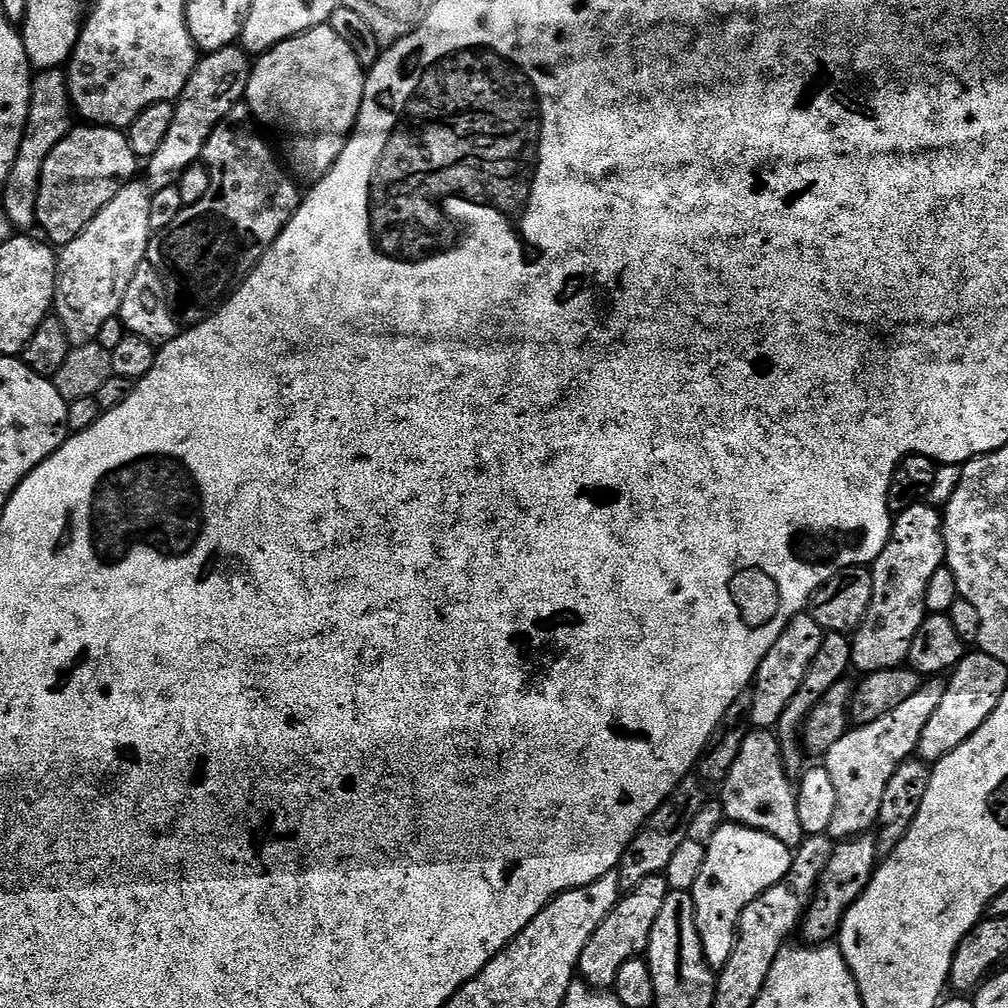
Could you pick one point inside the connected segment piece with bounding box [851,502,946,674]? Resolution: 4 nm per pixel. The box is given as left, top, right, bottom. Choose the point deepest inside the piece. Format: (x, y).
(915, 549)

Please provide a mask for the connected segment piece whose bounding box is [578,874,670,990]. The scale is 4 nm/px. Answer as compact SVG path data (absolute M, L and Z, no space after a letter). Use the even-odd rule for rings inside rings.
M661 874L642 878L638 886L621 895L614 910L610 910L598 930L594 930L590 942L586 942L586 950L582 950L578 969L579 979L594 989L611 989L618 978L618 970L622 970L624 963L647 953L654 922L658 922L658 913L662 910L662 902L666 902L669 891L668 880Z

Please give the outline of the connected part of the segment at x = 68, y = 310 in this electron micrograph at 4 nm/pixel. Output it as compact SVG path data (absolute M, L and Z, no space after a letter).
M133 178L123 184L94 214L94 218L83 230L74 237L69 244L59 249L56 258L56 299L54 301L54 315L62 322L66 330L66 338L73 346L77 344L94 344L102 325L110 322L110 318L120 315L122 298L126 298L126 290L130 286L130 278L134 278L134 270L145 263L148 255L148 243L153 240L154 233L150 226L150 202L153 189L143 179Z

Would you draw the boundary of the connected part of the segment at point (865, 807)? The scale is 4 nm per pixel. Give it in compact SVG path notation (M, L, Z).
M940 678L925 679L916 694L878 718L878 722L849 727L848 732L830 746L822 758L822 767L830 774L838 797L834 819L827 831L833 841L851 840L853 836L862 836L875 829L886 786L890 778L894 778L894 770L898 770L904 760L913 759L926 722L930 722L934 710L942 703L944 685L945 681Z

